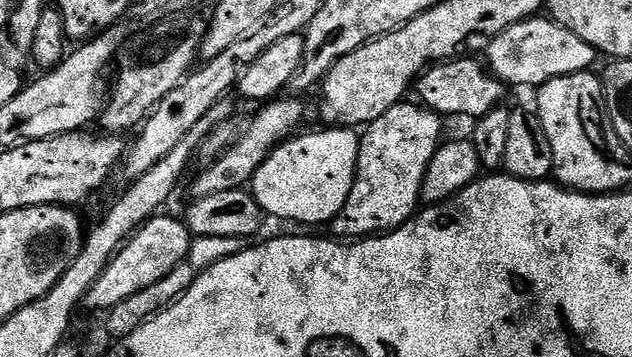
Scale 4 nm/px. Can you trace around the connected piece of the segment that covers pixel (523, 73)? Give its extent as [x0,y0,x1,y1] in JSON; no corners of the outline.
[486,18,598,89]

